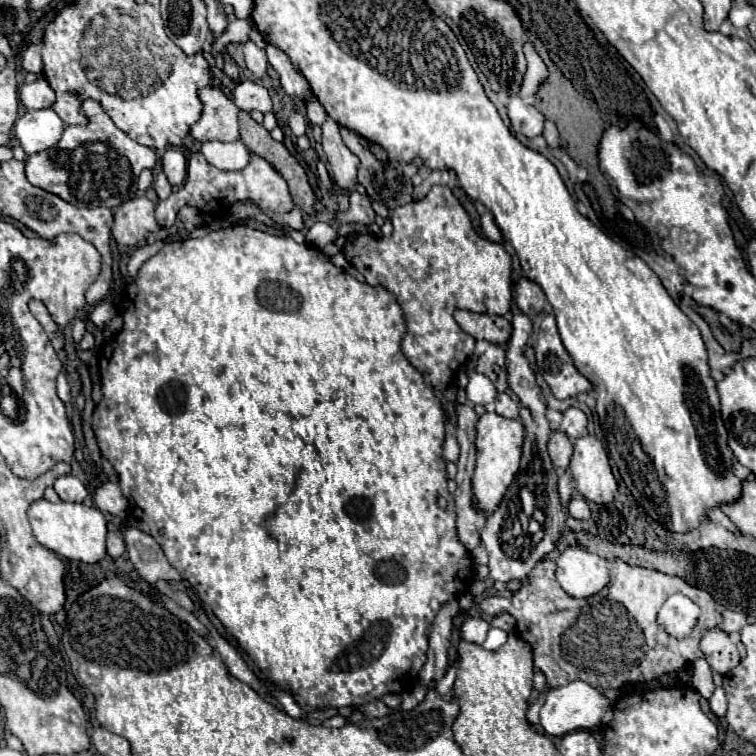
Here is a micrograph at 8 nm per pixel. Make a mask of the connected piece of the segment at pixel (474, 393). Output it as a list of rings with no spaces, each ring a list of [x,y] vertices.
[[[472,373],[470,381],[465,388],[467,399],[472,403],[480,403],[480,405],[488,405],[496,399],[496,387],[494,383],[482,375],[482,373]]]

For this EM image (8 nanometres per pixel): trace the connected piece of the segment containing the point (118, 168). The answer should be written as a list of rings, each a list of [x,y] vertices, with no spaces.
[[[86,101],[84,113],[90,117],[88,125],[68,125],[54,147],[26,159],[26,177],[32,185],[58,195],[76,207],[112,209],[132,197],[140,171],[156,165],[156,153],[120,131],[98,103]]]

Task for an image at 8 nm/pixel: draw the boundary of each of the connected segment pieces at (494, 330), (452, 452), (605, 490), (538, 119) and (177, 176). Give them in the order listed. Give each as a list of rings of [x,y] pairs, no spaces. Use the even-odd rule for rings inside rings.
[[[458,309],[454,313],[456,323],[470,333],[476,339],[486,339],[494,345],[508,345],[508,339],[512,335],[512,325],[506,317],[500,315],[480,315],[480,313],[472,313],[472,311],[462,311]]]
[[[448,429],[446,433],[446,441],[444,441],[444,459],[446,461],[458,461],[458,453],[460,453],[460,447],[458,447],[458,441],[454,437],[454,431]]]
[[[592,435],[578,437],[572,443],[574,455],[570,461],[570,471],[578,493],[584,495],[584,499],[600,505],[610,503],[618,491],[618,485],[612,475],[604,445]]]
[[[512,97],[506,109],[508,109],[508,118],[510,120],[509,130],[513,135],[523,135],[528,139],[542,135],[544,115],[536,107],[526,105],[520,97]]]
[[[168,149],[162,157],[162,169],[172,185],[180,185],[186,179],[186,157],[176,149]]]

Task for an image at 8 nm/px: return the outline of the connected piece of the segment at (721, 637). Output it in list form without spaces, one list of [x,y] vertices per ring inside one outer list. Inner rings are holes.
[[[722,629],[706,631],[700,641],[700,649],[704,653],[704,659],[710,663],[712,671],[720,675],[726,675],[740,663],[736,645],[730,641],[728,633],[724,633]]]

